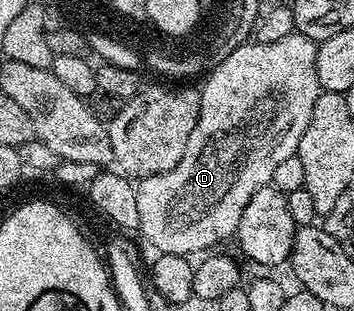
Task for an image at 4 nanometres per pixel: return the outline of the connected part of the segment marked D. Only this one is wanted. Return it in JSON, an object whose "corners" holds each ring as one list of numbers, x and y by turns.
{"corners":[[293,33,285,36,285,40,277,40,274,44,261,44,254,40,248,40,235,51,230,52,225,60,214,66,214,69,206,75,200,94,200,118,196,127,189,135,189,142,185,146,185,152,175,168,171,171,161,172,159,175,150,175,147,178,138,179,135,191,137,192,137,212,141,216,141,224,138,233,147,237,147,242,161,254,185,254,199,256,210,251,218,242,234,239,235,229,241,220,241,212,245,212,245,204,249,204,249,196,257,192,262,186,271,185,273,171,277,169,289,156,298,154,301,136,305,128,309,128,309,116,313,116,313,104,317,104,317,96,321,93,321,87,317,78,316,43,311,42,301,33]]}

